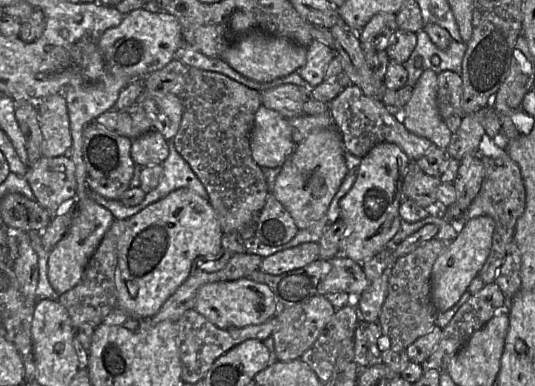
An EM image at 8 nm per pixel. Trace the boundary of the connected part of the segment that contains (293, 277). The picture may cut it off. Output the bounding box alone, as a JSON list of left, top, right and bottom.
[249,259,331,308]

